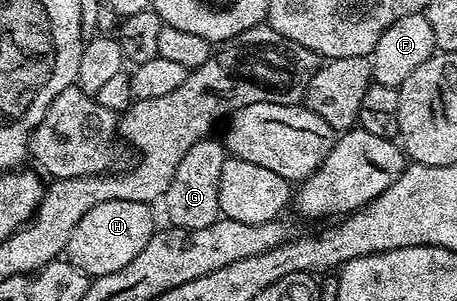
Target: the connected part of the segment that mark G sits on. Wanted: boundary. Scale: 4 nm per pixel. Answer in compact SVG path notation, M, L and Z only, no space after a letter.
M205 139L194 143L190 151L186 151L182 163L178 163L178 171L174 171L174 179L170 179L170 187L162 198L162 205L168 208L168 217L177 229L201 229L210 227L210 223L220 220L222 214L218 203L218 179L222 179L222 163L226 150L219 140Z

